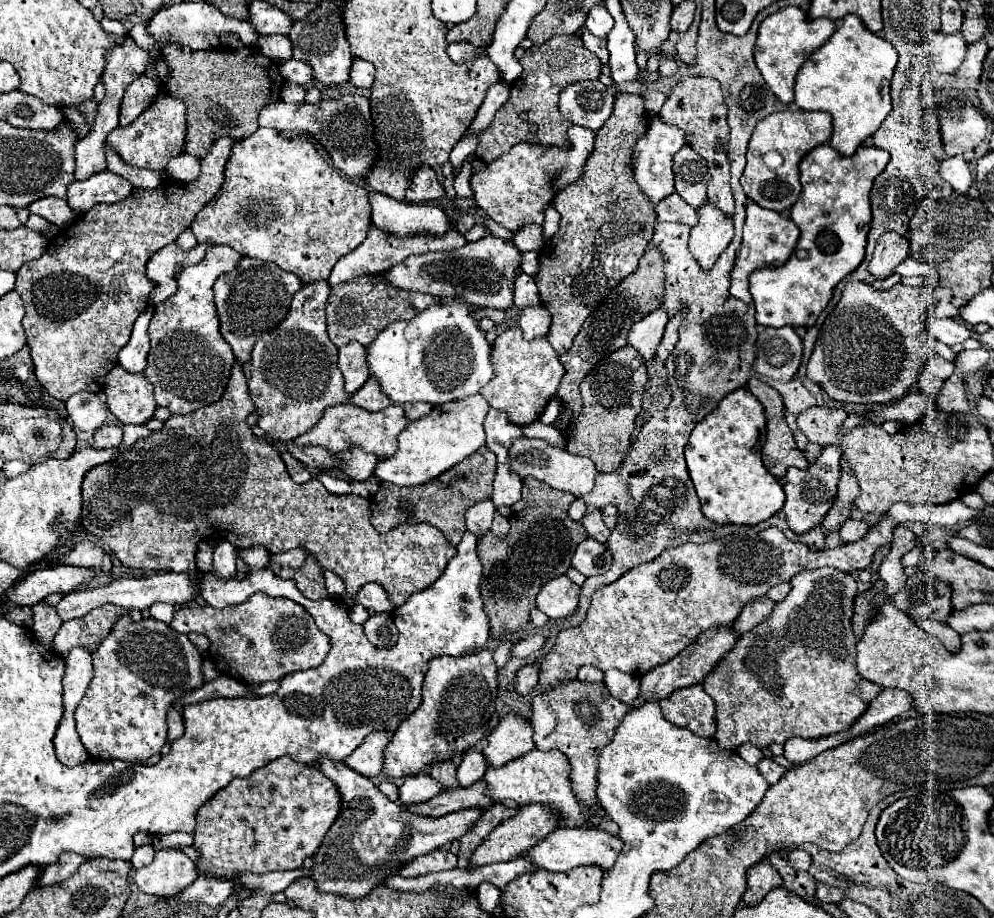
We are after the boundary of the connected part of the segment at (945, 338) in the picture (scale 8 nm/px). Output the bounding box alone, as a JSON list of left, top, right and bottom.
[924,318,972,346]

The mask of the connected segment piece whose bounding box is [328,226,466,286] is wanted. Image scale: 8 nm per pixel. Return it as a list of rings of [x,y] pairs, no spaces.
[[[452,226],[452,230],[448,230],[442,238],[428,238],[428,236],[414,236],[414,238],[394,238],[394,236],[388,236],[386,232],[378,230],[378,228],[370,228],[366,240],[356,248],[352,250],[350,254],[342,256],[336,266],[332,268],[332,274],[328,278],[328,284],[330,286],[336,286],[340,282],[348,282],[352,278],[358,278],[358,276],[368,276],[368,274],[380,274],[380,272],[386,272],[390,270],[392,266],[400,264],[404,258],[412,256],[412,254],[424,254],[424,252],[442,252],[442,250],[456,250],[456,248],[462,248],[466,244],[464,236],[458,234],[458,230]]]

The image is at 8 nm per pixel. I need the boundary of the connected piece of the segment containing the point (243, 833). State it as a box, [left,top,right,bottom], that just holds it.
[194,756,342,880]

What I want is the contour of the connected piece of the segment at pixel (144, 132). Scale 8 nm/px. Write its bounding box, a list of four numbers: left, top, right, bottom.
[108,94,186,170]

